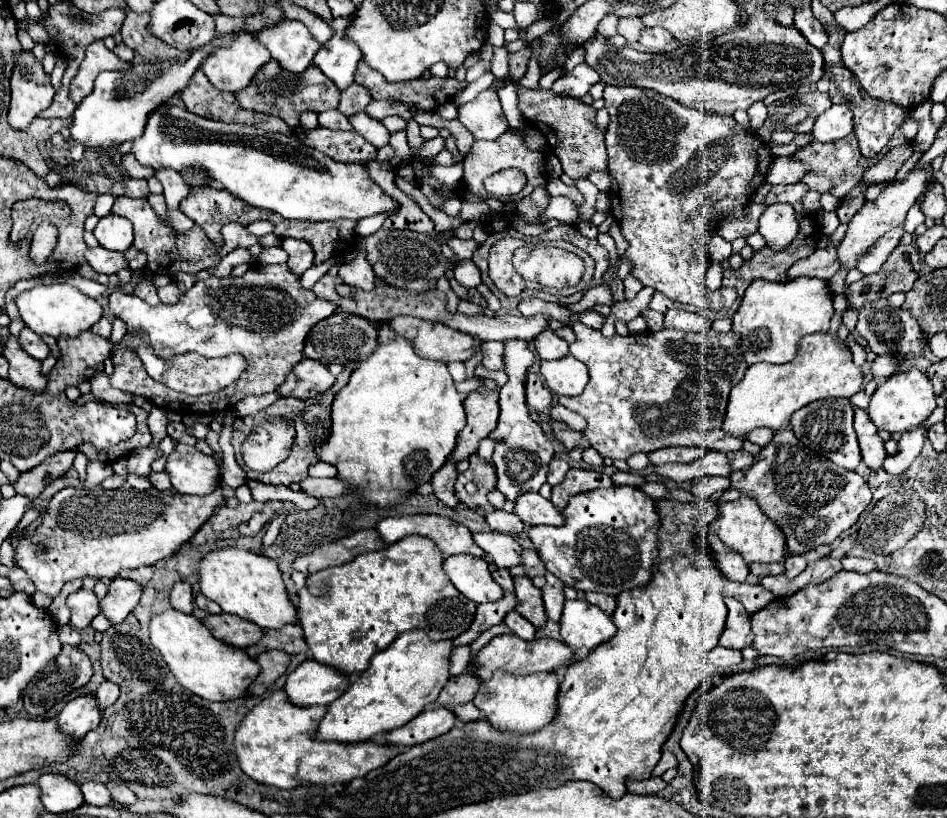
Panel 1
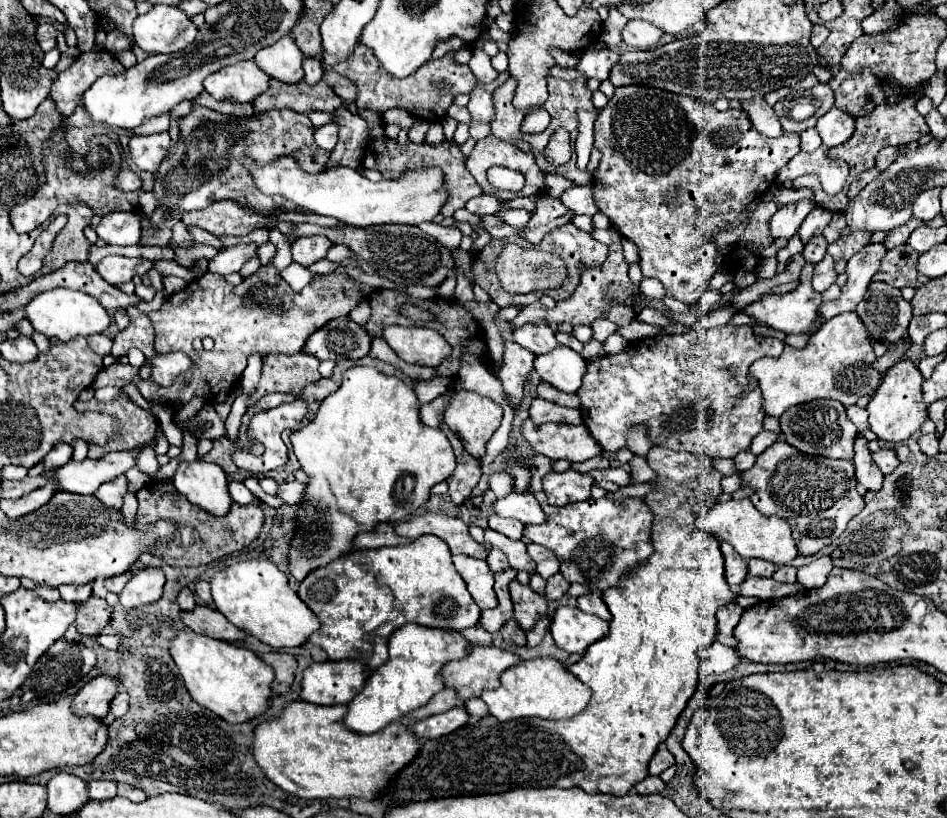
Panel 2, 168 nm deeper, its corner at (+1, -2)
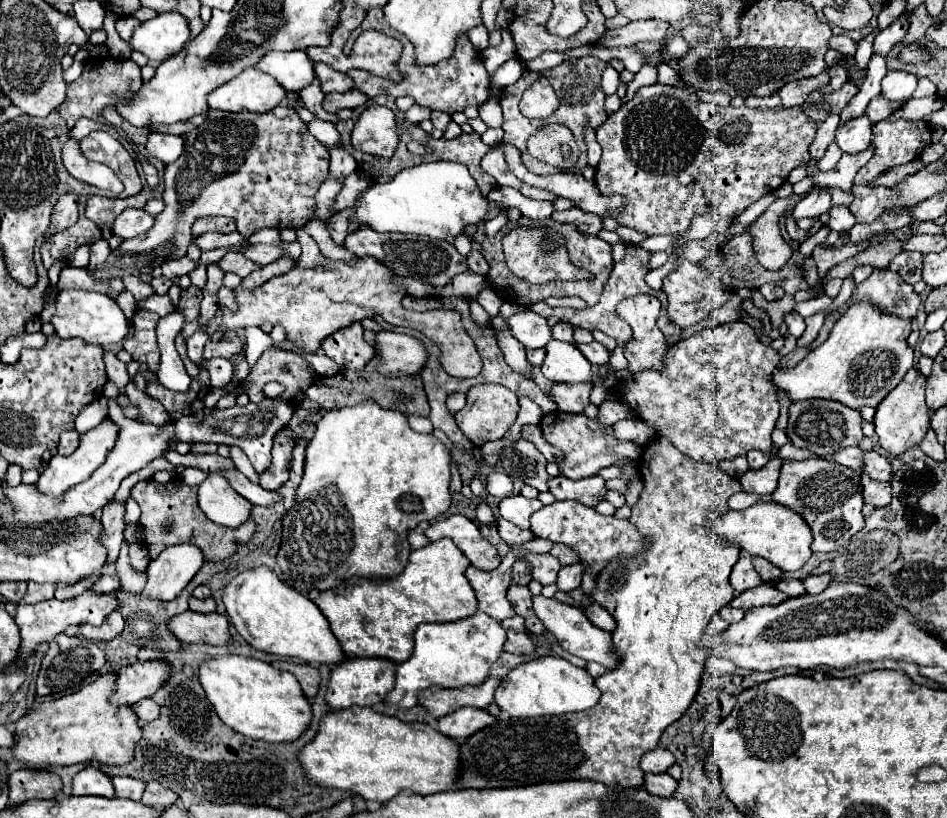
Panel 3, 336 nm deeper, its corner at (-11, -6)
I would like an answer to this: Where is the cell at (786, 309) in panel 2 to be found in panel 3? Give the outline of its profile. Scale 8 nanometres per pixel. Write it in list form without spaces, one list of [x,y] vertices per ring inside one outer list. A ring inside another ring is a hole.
[[[797,312],[785,314],[785,322],[787,322],[787,326],[789,326],[789,334],[793,334],[795,338],[803,336],[803,332],[805,332],[805,320],[803,320]]]

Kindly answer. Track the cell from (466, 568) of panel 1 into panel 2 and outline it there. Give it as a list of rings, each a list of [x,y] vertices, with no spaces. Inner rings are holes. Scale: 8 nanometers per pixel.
[[[459,554],[459,556],[453,556],[453,564],[455,564],[457,572],[461,574],[461,578],[465,580],[465,584],[467,584],[471,596],[475,598],[477,606],[481,610],[495,608],[497,606],[497,596],[493,592],[495,580],[493,580],[493,572],[489,574],[487,562]]]

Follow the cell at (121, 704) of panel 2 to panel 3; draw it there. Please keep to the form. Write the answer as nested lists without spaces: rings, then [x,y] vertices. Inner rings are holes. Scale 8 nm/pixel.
[[[143,698],[133,706],[135,714],[139,716],[139,724],[145,726],[147,722],[153,722],[153,718],[159,718],[159,706],[151,698]]]

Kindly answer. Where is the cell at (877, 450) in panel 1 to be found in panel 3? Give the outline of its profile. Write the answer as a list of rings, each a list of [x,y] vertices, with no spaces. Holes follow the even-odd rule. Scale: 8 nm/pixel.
[[[861,476],[863,486],[863,500],[865,504],[871,504],[875,508],[891,504],[891,484],[889,482],[875,482],[869,476]]]

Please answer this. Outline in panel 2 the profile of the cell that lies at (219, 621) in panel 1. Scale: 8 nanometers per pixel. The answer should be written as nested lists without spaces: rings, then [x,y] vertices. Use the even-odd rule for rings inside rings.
[[[195,606],[195,610],[191,612],[181,612],[181,618],[187,628],[199,634],[207,634],[211,638],[219,638],[227,642],[243,642],[247,636],[243,630],[233,626],[223,614],[219,614],[209,606]]]

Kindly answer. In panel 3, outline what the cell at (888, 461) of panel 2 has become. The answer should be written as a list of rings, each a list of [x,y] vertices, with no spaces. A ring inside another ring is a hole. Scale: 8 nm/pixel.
[[[869,450],[863,454],[863,474],[867,474],[873,480],[883,480],[887,482],[891,478],[891,464],[885,456],[877,454],[875,450]]]

